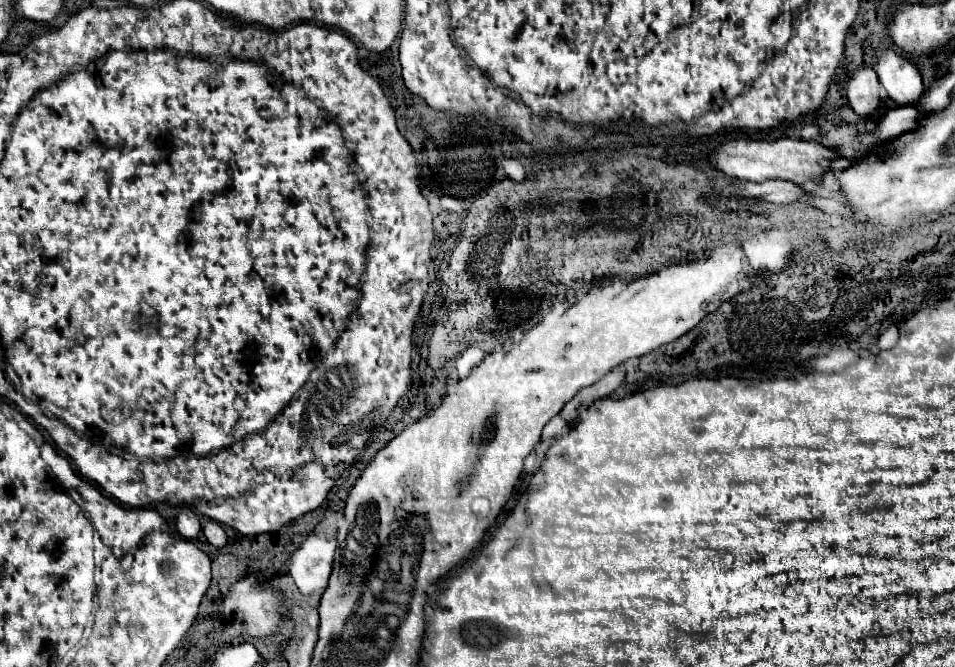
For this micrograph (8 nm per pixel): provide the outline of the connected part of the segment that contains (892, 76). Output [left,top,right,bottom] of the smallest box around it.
[875,46,923,104]

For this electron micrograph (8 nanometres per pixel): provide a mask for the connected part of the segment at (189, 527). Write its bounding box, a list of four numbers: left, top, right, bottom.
[177,508,201,540]

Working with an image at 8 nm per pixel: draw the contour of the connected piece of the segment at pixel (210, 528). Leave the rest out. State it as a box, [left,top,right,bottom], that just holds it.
[203,520,227,548]

